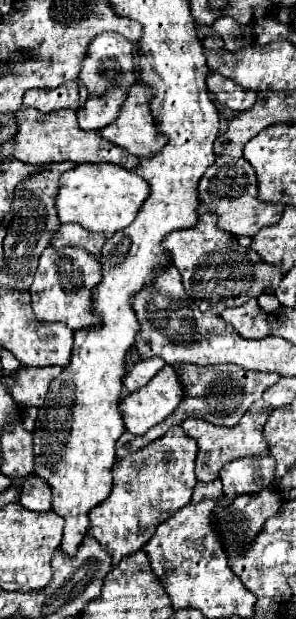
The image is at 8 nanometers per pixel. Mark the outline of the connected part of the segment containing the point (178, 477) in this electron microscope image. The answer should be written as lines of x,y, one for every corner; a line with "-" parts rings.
174,426
162,438
114,464
114,490
90,512
90,516
94,516
90,536
110,554
112,568
118,566
122,558
138,552
152,538
160,522
190,504
194,484
198,482
194,476
196,452
198,446
194,438
188,438
180,426

